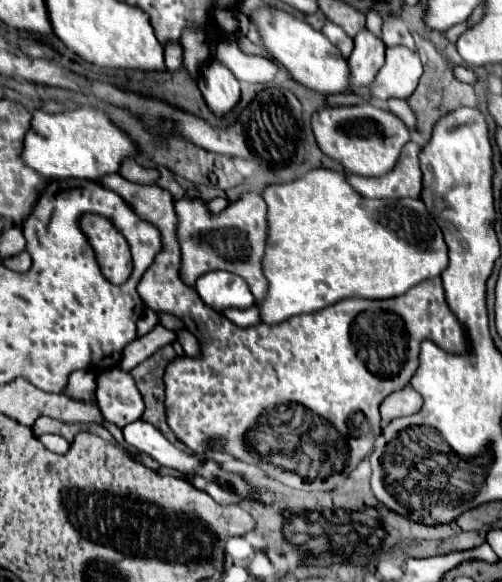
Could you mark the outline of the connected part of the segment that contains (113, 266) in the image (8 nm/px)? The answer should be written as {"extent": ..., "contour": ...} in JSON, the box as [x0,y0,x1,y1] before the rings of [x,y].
{"extent":[81,214,133,284],"contour":[[[87,214],[81,220],[81,228],[97,254],[97,262],[103,276],[111,284],[123,284],[133,268],[131,252],[125,238],[113,228],[107,218],[95,214]]]}

